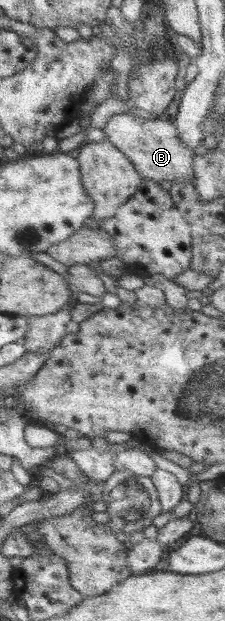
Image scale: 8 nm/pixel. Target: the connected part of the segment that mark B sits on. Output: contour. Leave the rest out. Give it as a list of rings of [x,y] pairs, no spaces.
[[[119,113],[110,118],[103,130],[107,138],[127,154],[135,169],[141,174],[142,180],[154,181],[155,184],[175,180],[194,182],[195,152],[182,141],[181,133],[171,121],[159,118],[147,120],[130,113]]]

